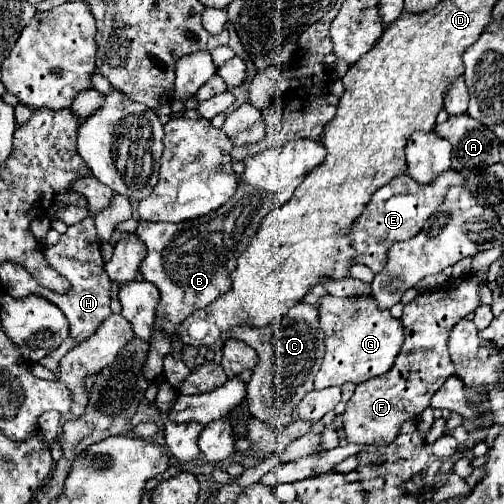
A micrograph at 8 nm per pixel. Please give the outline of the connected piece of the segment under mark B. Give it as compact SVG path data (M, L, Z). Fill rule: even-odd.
M311 139L295 141L281 149L267 149L245 161L237 193L219 209L181 223L139 221L135 233L147 249L141 273L143 279L153 283L161 293L161 301L157 305L157 325L169 333L173 355L179 355L181 349L181 343L175 337L175 329L181 321L185 321L191 313L205 309L221 293L229 291L229 273L235 267L235 259L247 249L249 239L257 233L263 217L285 205L307 173L323 159L323 145Z

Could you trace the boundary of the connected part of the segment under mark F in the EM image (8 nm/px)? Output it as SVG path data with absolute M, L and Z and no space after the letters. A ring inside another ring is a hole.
M467 275L457 285L449 285L437 291L419 293L409 305L403 307L401 323L405 327L405 343L397 361L385 377L375 377L357 385L355 395L347 403L347 411L341 415L347 441L361 445L389 445L401 431L401 425L415 419L423 409L429 407L433 393L451 377L453 361L449 359L447 339L463 317L473 313L481 305L481 287L487 279Z

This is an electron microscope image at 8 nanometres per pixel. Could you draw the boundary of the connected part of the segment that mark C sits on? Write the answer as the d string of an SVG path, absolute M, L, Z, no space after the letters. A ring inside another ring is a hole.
M299 303L281 319L267 327L243 327L233 329L233 337L253 347L259 355L259 363L253 369L253 377L247 383L247 407L249 413L267 423L275 431L283 431L297 417L297 405L301 397L313 391L313 379L323 363L325 335L319 325L317 307Z

